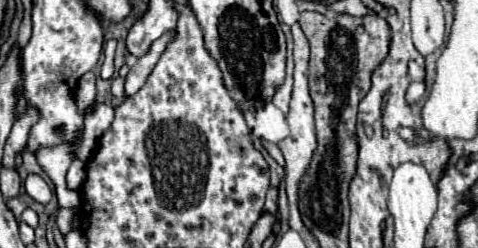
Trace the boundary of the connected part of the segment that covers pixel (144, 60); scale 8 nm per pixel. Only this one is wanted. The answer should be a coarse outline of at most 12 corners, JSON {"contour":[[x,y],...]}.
{"contour":[[175,30],[165,32],[137,58],[125,80],[125,96],[133,96],[151,74]]}

